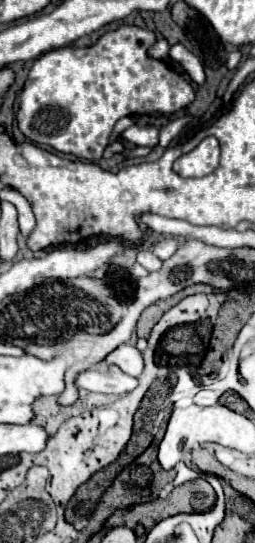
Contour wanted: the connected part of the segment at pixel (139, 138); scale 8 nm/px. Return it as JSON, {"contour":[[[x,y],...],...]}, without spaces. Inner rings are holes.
{"contour":[[[132,125],[126,131],[120,133],[120,137],[124,137],[128,143],[132,145],[146,145],[146,147],[154,147],[158,143],[158,129],[152,125]]]}

